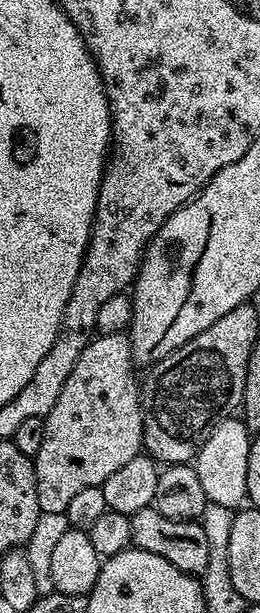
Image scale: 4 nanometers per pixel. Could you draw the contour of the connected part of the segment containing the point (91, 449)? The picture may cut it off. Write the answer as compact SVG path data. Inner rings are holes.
M127 333L104 334L93 337L86 348L82 348L82 356L78 356L78 364L74 364L74 372L70 372L62 393L54 408L50 408L44 419L45 436L35 447L34 465L36 467L36 491L38 492L38 508L40 513L64 513L66 504L82 488L102 486L108 476L118 468L125 466L142 454L144 445L144 413L140 403L141 383L138 381L137 367L132 360L132 345L128 343Z

